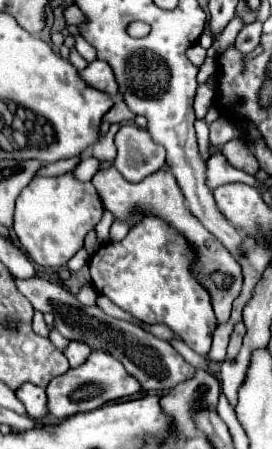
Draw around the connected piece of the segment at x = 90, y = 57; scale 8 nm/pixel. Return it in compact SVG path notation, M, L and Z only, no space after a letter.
M75 37L75 41L77 41L77 43L75 43L75 49L81 53L83 59L87 59L89 63L97 59L97 51L95 51L83 37Z

